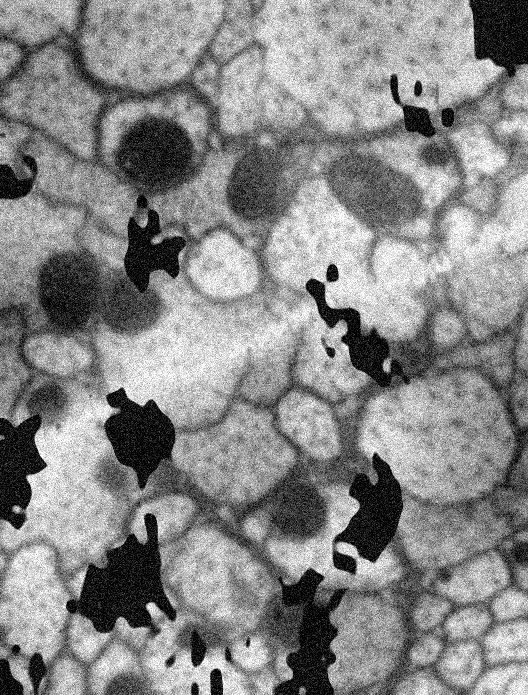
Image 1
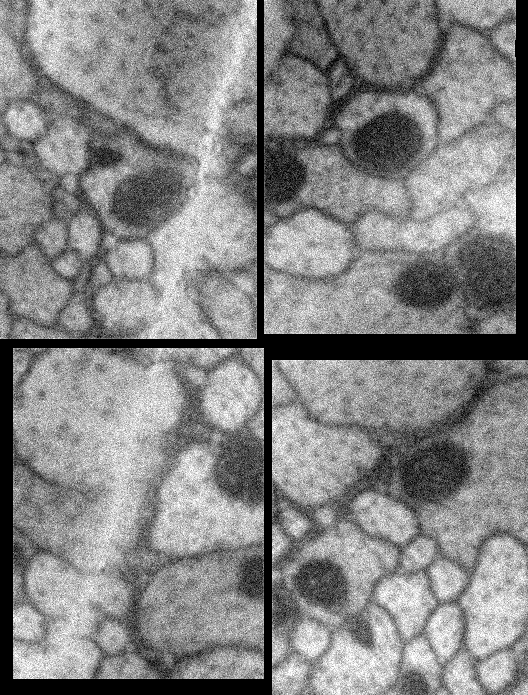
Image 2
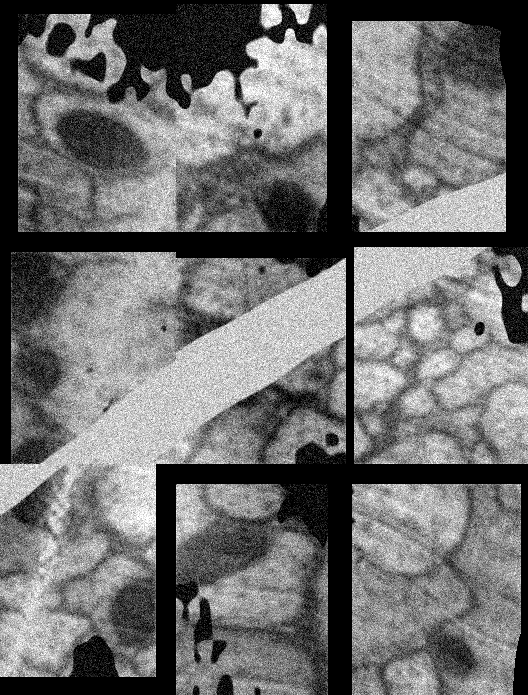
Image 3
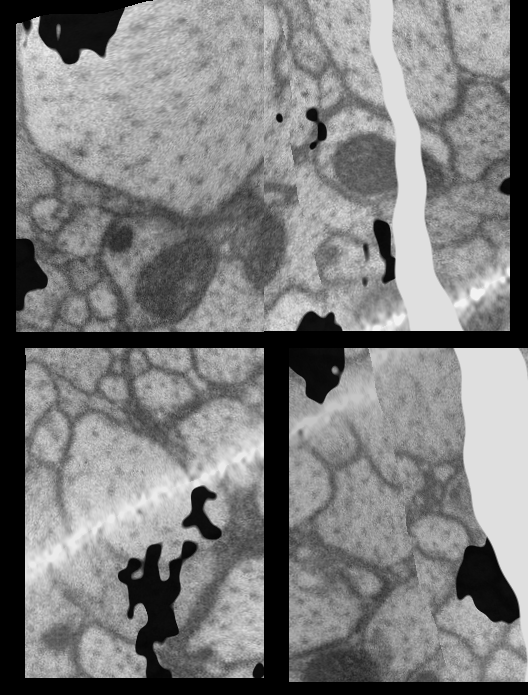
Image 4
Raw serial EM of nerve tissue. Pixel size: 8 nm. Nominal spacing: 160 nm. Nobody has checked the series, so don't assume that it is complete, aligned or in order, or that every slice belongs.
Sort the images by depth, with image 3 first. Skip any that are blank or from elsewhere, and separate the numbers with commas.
3, 2, 1, 4

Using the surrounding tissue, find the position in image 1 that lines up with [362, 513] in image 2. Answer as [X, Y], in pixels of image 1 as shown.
[174, 515]

